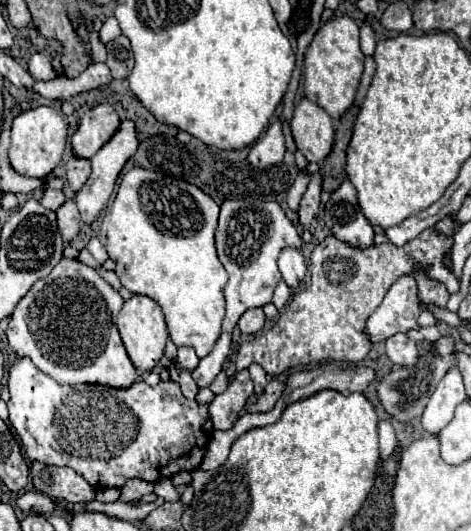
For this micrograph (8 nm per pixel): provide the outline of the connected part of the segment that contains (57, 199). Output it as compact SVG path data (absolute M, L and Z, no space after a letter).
M51 188L45 190L43 200L41 200L41 204L43 204L45 208L49 208L49 210L57 210L63 202L65 202L63 192L61 192L61 190L51 190Z

